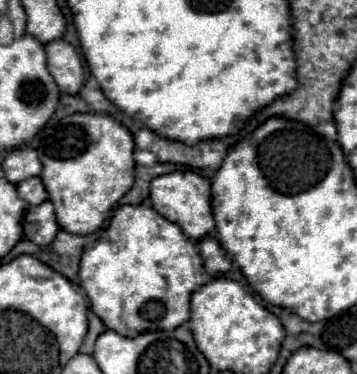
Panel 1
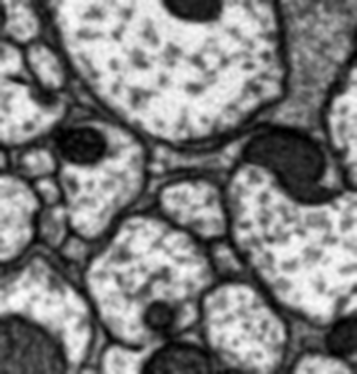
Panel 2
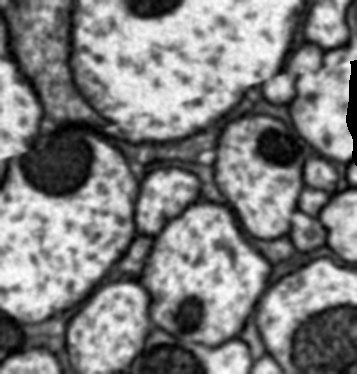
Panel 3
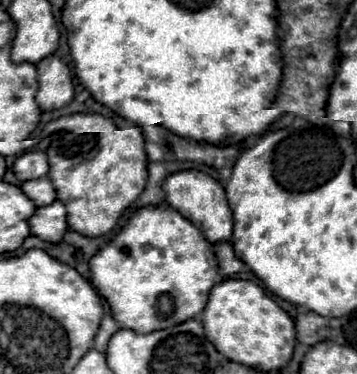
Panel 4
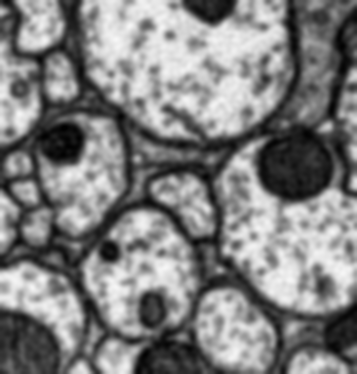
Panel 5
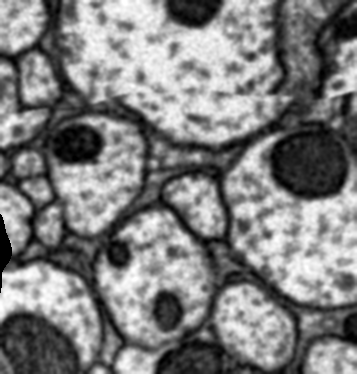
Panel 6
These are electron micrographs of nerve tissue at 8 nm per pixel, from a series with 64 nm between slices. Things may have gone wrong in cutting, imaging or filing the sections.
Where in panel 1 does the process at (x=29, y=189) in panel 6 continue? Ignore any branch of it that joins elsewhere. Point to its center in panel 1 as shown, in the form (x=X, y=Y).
(x=32, y=190)

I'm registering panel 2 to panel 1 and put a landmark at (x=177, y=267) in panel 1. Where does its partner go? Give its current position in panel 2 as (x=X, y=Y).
(x=184, y=270)

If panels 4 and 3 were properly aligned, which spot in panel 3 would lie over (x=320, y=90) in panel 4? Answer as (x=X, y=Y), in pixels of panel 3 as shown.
(x=42, y=89)

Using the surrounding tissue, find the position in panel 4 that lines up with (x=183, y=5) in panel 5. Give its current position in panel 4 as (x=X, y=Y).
(x=166, y=2)

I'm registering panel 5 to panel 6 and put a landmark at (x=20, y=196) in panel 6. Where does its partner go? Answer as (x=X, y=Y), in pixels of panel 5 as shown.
(x=8, y=199)

